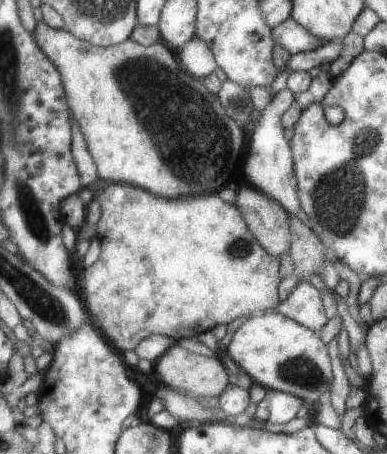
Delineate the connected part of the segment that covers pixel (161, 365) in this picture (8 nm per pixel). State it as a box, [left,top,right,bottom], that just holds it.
[153,344,230,398]

